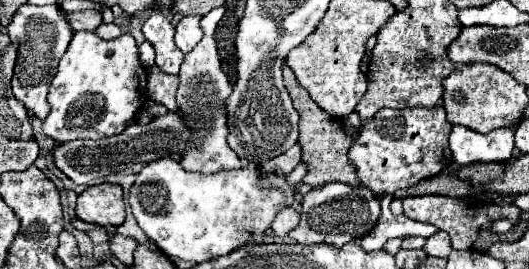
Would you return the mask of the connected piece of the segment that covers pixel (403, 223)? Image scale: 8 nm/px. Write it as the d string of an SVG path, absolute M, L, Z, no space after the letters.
M393 196L381 198L379 222L377 222L377 226L367 236L361 238L361 246L367 252L381 250L383 244L389 238L406 236L425 236L425 238L429 238L429 236L433 236L439 230L439 228L435 228L432 224L417 222L407 216L393 216L391 210L389 210L391 200L393 200Z

